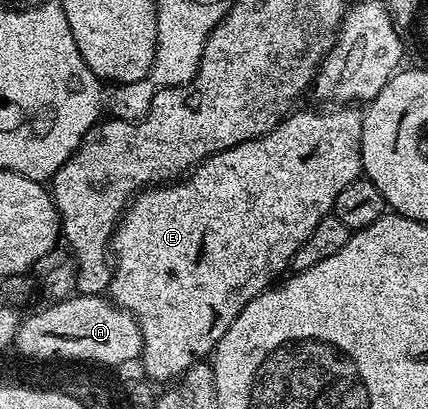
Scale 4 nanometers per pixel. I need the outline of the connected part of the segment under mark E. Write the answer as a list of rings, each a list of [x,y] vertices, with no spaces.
[[[339,105],[334,109],[323,109],[327,111],[299,111],[288,114],[287,118],[283,119],[278,127],[274,127],[268,135],[262,135],[256,139],[250,139],[244,143],[233,145],[229,149],[225,149],[216,155],[210,155],[203,160],[198,167],[194,168],[186,177],[180,178],[178,181],[168,181],[162,185],[152,185],[136,194],[128,203],[126,211],[120,217],[119,223],[115,227],[115,233],[111,237],[111,246],[109,248],[110,258],[113,260],[111,268],[111,285],[109,288],[109,298],[112,303],[116,303],[121,309],[128,311],[137,321],[137,325],[141,329],[141,337],[143,338],[143,360],[147,362],[147,370],[155,376],[173,376],[178,380],[180,376],[190,369],[199,360],[206,360],[208,356],[214,352],[215,346],[221,341],[221,337],[225,337],[225,329],[229,329],[229,325],[233,325],[233,321],[237,317],[237,313],[241,313],[241,309],[245,309],[245,305],[249,305],[249,301],[253,301],[253,297],[257,297],[262,291],[266,291],[272,286],[291,267],[291,259],[297,253],[297,249],[301,249],[301,245],[305,241],[309,241],[309,237],[313,233],[313,229],[317,229],[317,225],[326,215],[332,214],[335,209],[337,196],[341,194],[341,189],[345,189],[345,185],[349,185],[352,181],[360,178],[363,171],[363,150],[361,149],[361,133],[363,132],[363,111],[355,105]]]

